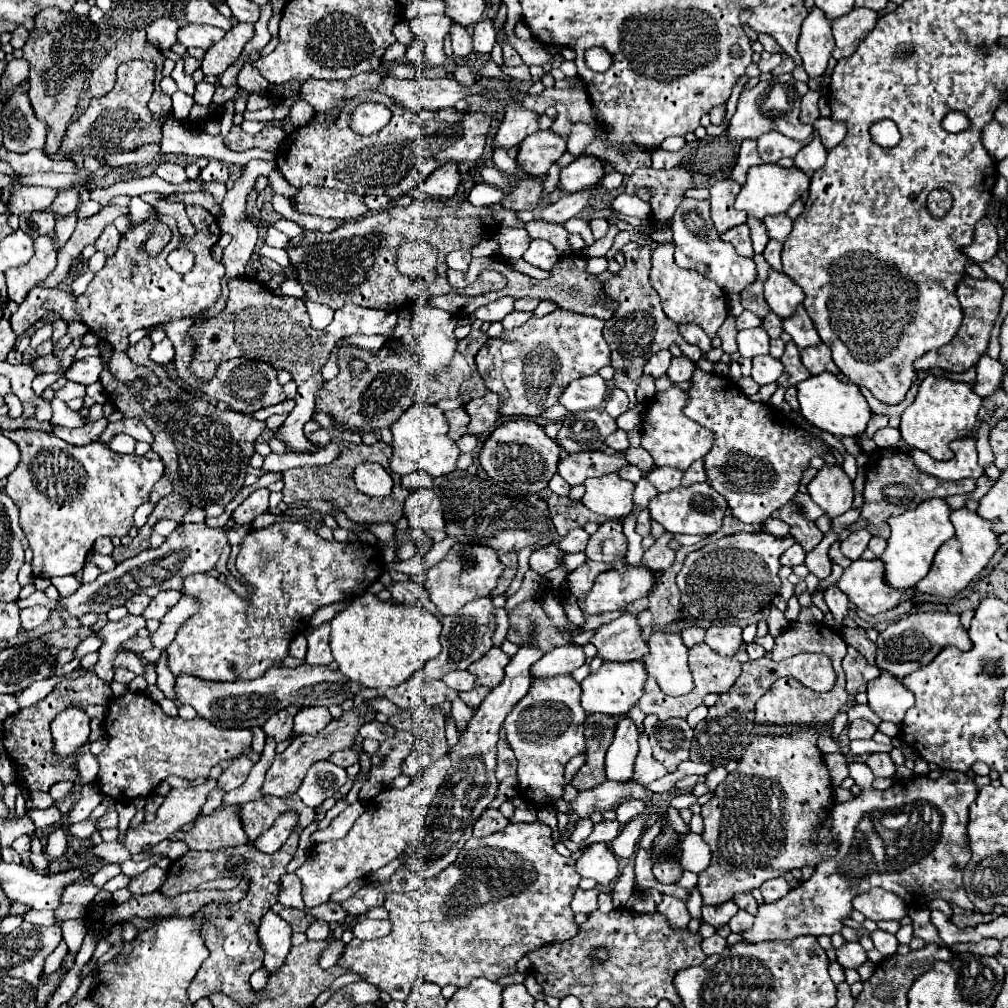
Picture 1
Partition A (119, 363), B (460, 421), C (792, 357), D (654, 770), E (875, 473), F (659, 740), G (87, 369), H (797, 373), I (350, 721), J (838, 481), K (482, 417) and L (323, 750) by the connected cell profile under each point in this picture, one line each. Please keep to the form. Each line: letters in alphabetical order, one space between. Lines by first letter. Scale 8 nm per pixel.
A
B
C H
D
E
F
G
I L
J
K

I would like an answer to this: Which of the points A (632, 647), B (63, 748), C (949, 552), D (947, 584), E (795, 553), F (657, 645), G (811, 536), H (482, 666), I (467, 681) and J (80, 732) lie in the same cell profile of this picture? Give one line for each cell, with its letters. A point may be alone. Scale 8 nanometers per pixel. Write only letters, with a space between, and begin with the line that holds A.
A
B J
C D
E
F
G
H
I

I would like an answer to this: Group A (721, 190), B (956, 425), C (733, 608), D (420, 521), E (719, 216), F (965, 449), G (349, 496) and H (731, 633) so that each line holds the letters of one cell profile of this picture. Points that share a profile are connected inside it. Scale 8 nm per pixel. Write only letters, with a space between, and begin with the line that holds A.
A E
B
C
D
F
G
H

